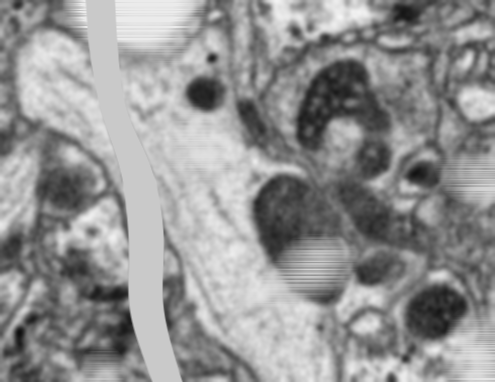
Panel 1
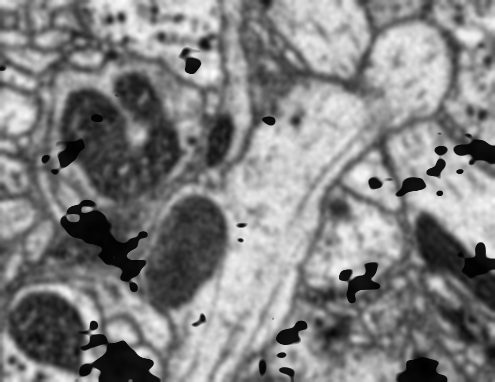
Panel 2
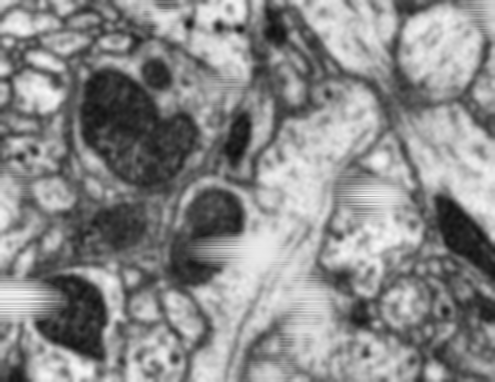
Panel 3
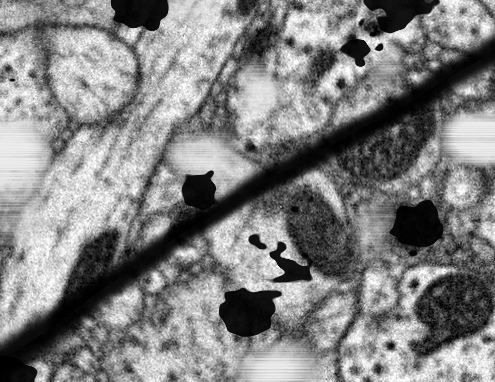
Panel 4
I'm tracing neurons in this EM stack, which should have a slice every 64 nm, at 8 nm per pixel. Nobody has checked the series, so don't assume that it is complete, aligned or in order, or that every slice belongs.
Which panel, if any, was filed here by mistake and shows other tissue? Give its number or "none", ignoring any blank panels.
none

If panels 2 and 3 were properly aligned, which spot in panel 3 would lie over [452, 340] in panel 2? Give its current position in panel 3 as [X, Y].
[469, 328]

